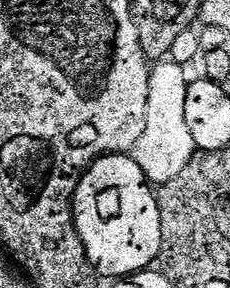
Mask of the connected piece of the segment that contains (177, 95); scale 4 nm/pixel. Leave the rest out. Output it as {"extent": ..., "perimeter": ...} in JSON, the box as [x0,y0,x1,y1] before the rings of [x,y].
{"extent":[134,61,198,185],"perimeter":[[[160,61],[151,68],[148,76],[148,112],[144,132],[142,137],[138,137],[134,148],[134,158],[144,178],[152,185],[174,181],[174,177],[186,169],[198,151],[183,118],[185,93],[190,82],[189,76],[184,76],[184,73],[183,66],[171,61]]]}

